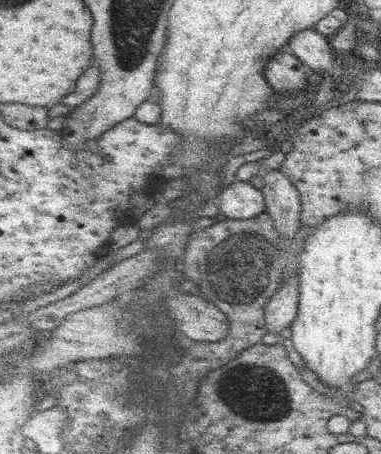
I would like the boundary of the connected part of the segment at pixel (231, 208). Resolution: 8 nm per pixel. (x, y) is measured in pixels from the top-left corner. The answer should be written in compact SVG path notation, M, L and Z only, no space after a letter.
M238 181L226 186L220 200L222 214L230 219L252 220L259 214L268 214L265 192L250 181Z

